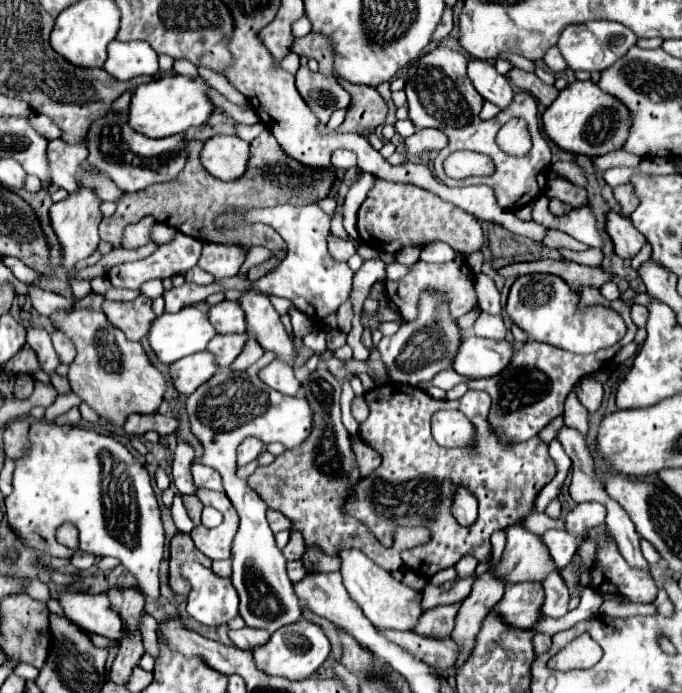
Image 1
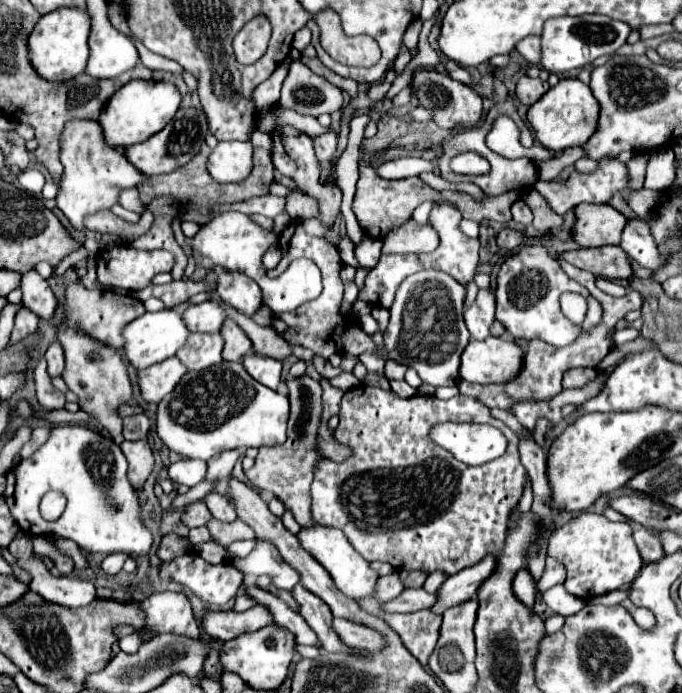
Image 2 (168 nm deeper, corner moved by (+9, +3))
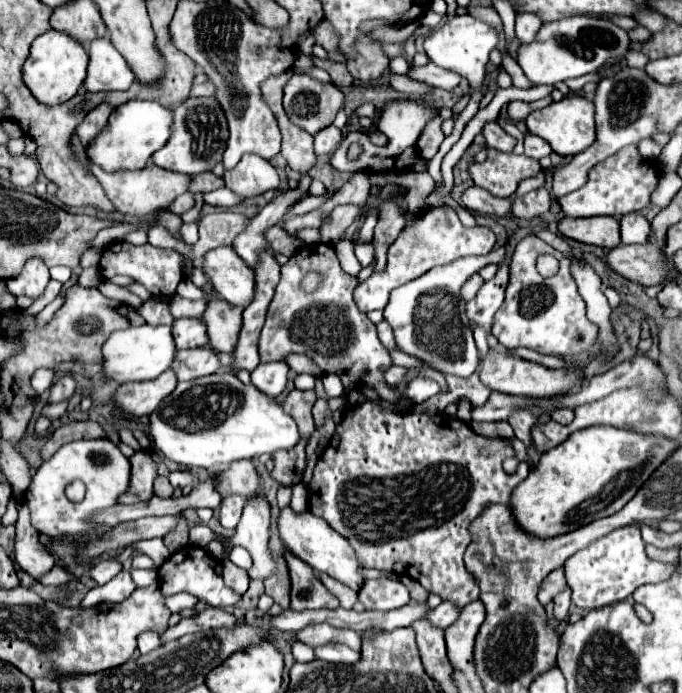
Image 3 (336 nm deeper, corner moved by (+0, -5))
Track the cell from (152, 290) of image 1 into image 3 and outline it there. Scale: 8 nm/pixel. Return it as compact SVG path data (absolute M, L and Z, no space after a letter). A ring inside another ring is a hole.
M184 278L180 284L178 284L178 290L176 290L178 296L182 298L188 298L188 300L198 300L198 298L204 298L204 292L200 288L196 288L188 278Z

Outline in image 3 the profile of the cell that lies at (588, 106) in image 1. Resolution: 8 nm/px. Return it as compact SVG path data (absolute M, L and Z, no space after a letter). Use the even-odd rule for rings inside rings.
M572 92L572 94L564 96L560 102L552 102L550 106L532 112L526 118L526 126L528 126L530 134L544 138L556 154L560 154L560 156L580 154L586 148L590 148L596 140L596 134L594 134L594 102L584 98L582 94Z

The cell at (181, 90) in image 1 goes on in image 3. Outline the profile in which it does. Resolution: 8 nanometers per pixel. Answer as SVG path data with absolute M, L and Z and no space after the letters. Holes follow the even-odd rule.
M130 100L112 110L106 130L88 148L88 156L104 170L140 170L160 150L172 132L172 112L154 100Z

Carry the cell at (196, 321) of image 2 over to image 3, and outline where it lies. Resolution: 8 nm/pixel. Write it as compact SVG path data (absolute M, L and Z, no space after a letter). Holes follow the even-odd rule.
M180 318L174 320L174 340L178 350L182 348L196 348L196 346L206 346L210 342L206 334L206 324L202 318Z

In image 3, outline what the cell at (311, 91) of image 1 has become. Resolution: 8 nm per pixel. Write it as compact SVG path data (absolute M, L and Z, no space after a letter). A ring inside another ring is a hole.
M294 74L284 86L284 110L292 124L310 134L330 126L344 108L344 94L332 82L318 82Z

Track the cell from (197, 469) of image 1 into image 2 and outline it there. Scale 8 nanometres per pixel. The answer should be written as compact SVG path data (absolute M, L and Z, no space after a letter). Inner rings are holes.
M181 458L175 464L169 466L169 478L175 484L185 484L185 486L195 486L205 478L207 466L205 462L197 462L197 460L189 460L189 458Z

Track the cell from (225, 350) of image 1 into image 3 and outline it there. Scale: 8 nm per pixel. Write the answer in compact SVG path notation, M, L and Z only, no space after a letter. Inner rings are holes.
M190 348L176 352L172 368L176 370L178 380L194 380L218 372L222 364L212 348Z

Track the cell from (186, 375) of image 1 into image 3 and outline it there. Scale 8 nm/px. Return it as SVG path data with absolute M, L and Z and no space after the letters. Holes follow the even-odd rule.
M166 370L154 380L122 384L114 394L114 402L126 412L132 412L134 416L150 416L158 408L158 402L174 392L176 384L178 378L174 370Z

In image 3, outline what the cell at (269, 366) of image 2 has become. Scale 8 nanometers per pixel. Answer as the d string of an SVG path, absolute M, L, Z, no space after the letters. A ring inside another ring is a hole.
M268 362L268 364L258 364L258 368L252 372L252 384L276 398L284 392L288 382L288 364L286 362Z

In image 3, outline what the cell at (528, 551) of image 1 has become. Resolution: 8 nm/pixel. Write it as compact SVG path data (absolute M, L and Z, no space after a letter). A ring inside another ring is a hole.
M444 600L440 606L436 606L434 610L430 610L430 614L426 618L434 626L438 626L438 628L448 628L448 626L454 624L454 620L458 618L458 614L460 614L460 608L454 606L454 602L446 602Z

